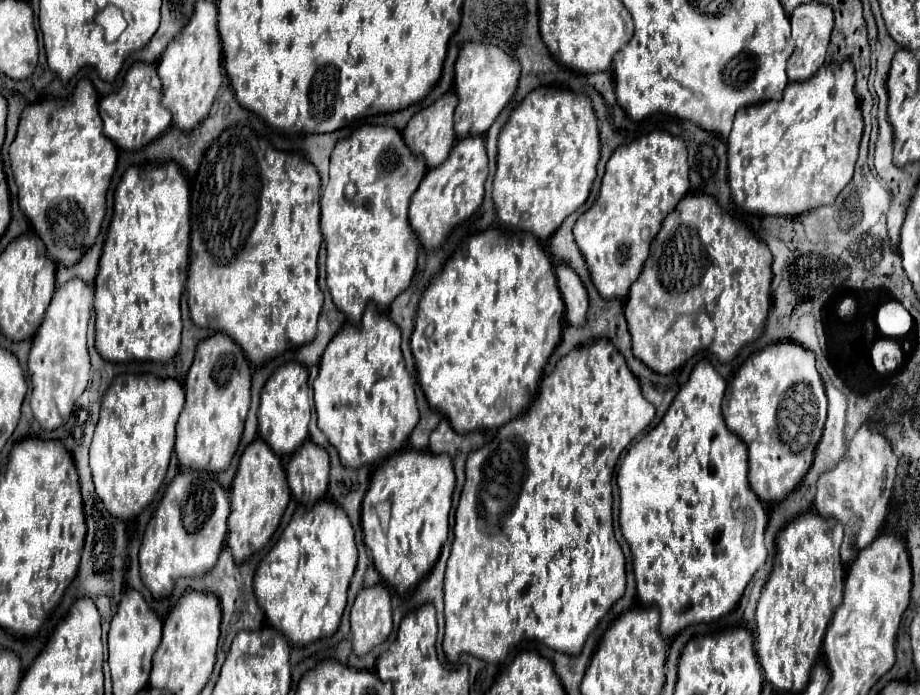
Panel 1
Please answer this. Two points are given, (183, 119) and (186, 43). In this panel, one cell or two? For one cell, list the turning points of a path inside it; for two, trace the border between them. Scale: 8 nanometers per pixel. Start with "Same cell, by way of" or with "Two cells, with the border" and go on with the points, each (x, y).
Same cell, by way of (188, 121), (197, 98), (197, 72)

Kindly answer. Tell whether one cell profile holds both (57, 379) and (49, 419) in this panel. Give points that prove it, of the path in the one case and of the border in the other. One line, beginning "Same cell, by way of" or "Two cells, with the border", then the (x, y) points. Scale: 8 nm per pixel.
Same cell, by way of (51, 404), (53, 419)

